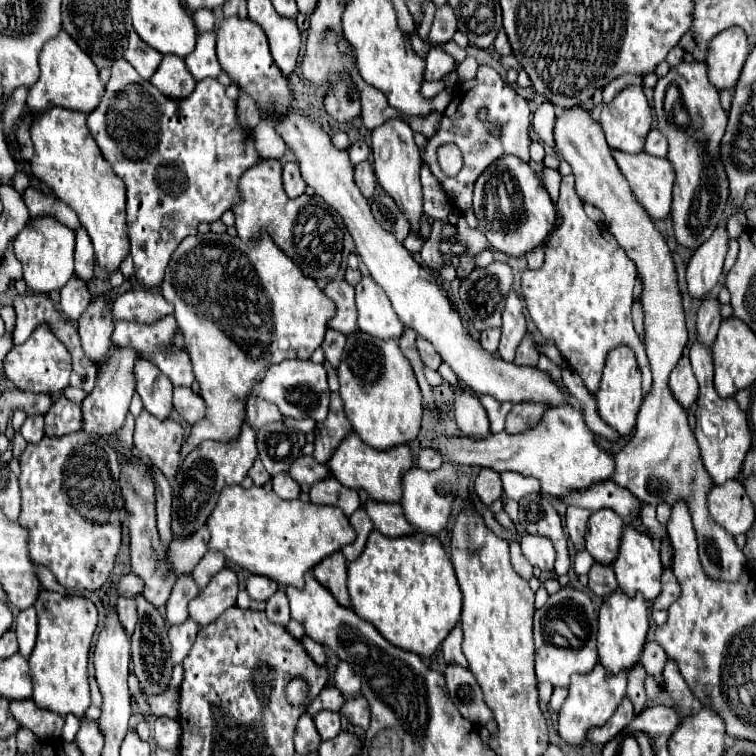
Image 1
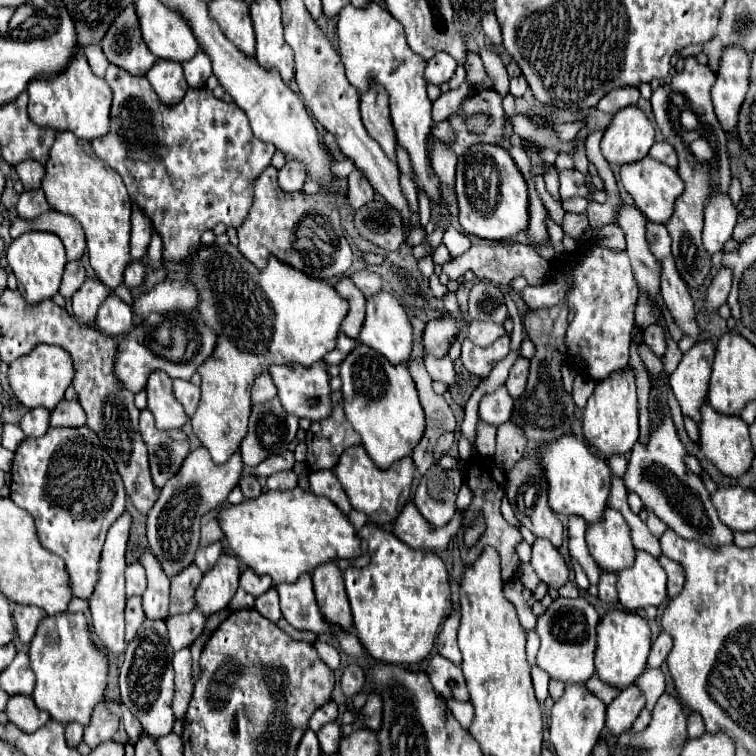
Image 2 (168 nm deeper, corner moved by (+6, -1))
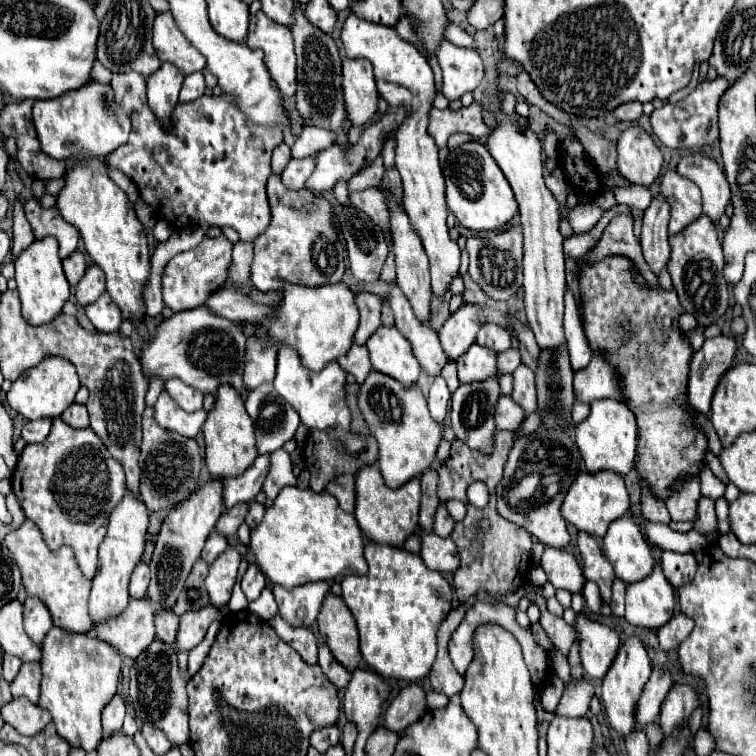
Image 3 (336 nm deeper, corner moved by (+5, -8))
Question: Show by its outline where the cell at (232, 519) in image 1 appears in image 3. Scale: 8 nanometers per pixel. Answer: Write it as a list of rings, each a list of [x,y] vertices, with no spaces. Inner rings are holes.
[[[284,487],[276,497],[274,505],[266,509],[262,523],[252,529],[250,537],[250,551],[256,555],[258,567],[266,573],[272,583],[284,587],[306,585],[312,581],[332,581],[336,575],[366,575],[368,565],[364,559],[364,535],[360,527],[356,527],[356,519],[350,513],[344,513],[338,507],[338,501],[322,491],[316,493],[312,489],[298,489],[298,487]]]

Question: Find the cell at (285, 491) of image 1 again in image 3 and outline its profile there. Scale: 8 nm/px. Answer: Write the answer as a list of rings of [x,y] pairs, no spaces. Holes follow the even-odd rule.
[[[278,449],[270,453],[270,469],[268,469],[262,489],[268,499],[276,499],[280,489],[288,485],[296,485],[296,477],[292,473],[292,461],[284,449]]]

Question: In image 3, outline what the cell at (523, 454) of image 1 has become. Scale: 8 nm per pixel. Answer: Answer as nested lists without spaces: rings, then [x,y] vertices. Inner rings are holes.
[[[598,471],[598,473],[578,473],[576,475],[570,491],[566,493],[562,515],[570,525],[602,539],[608,531],[608,525],[624,517],[628,509],[630,509],[630,499],[628,499],[624,479],[614,471]]]

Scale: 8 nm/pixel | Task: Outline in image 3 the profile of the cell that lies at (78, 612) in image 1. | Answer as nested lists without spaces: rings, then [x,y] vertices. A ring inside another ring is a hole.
[[[52,627],[42,643],[42,685],[40,685],[40,701],[38,705],[50,711],[56,731],[62,739],[70,743],[70,747],[80,747],[86,753],[94,751],[102,735],[102,707],[114,697],[120,677],[122,657],[114,647],[106,645],[98,637],[62,631]]]

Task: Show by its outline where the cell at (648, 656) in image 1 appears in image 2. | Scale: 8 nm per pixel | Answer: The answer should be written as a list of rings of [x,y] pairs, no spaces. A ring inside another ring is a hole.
[[[659,634],[659,638],[651,646],[651,652],[649,652],[649,658],[647,658],[647,666],[649,668],[659,668],[665,662],[671,646],[673,646],[673,640],[669,638],[669,634]]]

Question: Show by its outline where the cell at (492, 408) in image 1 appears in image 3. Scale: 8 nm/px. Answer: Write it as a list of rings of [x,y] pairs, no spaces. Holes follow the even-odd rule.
[[[510,395],[500,397],[500,401],[496,405],[496,427],[498,429],[508,429],[508,431],[516,433],[524,419],[526,419],[526,415],[524,415],[522,407],[518,407],[518,403],[514,403],[514,399]]]

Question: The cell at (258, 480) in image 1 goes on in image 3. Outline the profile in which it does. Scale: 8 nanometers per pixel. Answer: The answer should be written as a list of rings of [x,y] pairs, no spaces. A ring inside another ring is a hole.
[[[252,501],[252,503],[250,503],[250,511],[248,511],[248,515],[246,515],[246,523],[248,523],[248,527],[254,529],[254,527],[262,521],[262,517],[264,517],[264,507],[262,507],[260,503]]]

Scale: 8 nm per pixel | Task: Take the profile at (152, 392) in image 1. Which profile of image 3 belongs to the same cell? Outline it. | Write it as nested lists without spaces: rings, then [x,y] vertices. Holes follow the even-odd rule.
[[[166,391],[160,393],[154,405],[154,417],[158,425],[170,431],[176,431],[180,435],[186,435],[186,437],[196,437],[202,431],[202,423],[206,421],[206,415],[208,413],[204,409],[194,411],[194,413],[182,411],[176,405],[176,401],[170,395],[166,395]]]

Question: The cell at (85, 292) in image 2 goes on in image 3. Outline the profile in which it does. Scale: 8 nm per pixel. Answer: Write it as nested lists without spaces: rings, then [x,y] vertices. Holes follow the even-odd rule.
[[[92,263],[92,265],[86,269],[84,277],[80,279],[80,283],[78,283],[78,287],[76,287],[78,305],[80,305],[80,307],[86,307],[88,303],[96,301],[104,291],[106,291],[106,289],[104,289],[104,271],[102,271],[96,263]]]

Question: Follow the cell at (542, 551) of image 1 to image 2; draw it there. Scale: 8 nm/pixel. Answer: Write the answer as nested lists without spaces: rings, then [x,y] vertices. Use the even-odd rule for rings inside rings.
[[[539,538],[533,542],[531,566],[537,572],[537,576],[545,580],[551,588],[559,590],[567,582],[567,576],[569,576],[567,564],[559,554],[559,550],[553,548],[553,544],[549,544],[549,540]]]

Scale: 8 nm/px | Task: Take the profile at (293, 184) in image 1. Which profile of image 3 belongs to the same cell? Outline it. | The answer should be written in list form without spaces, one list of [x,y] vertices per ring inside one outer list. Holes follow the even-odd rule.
[[[314,157],[292,159],[282,171],[282,183],[290,189],[302,189],[312,171],[314,171]]]

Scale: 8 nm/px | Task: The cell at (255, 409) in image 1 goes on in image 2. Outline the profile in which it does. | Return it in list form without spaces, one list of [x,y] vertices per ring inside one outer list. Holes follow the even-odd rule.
[[[263,372],[263,374],[255,380],[255,384],[253,384],[253,388],[251,388],[251,404],[253,404],[253,406],[265,404],[265,402],[273,400],[275,394],[277,394],[277,390],[275,390],[269,374]]]

